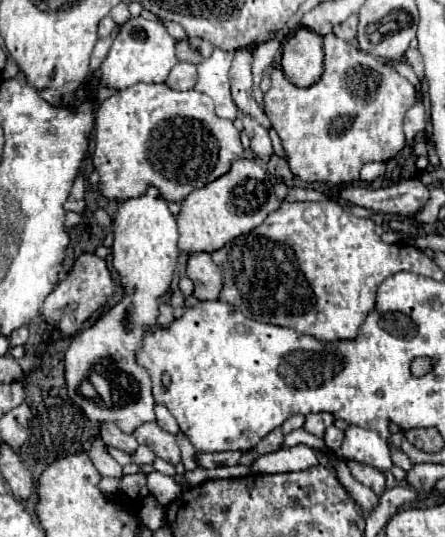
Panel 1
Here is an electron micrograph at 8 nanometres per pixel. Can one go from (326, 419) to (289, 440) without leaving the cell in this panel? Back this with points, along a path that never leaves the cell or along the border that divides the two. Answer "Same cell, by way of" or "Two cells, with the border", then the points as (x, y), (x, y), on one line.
Two cells, with the border (303, 428), (306, 429), (308, 433), (315, 435), (317, 438), (323, 438)

